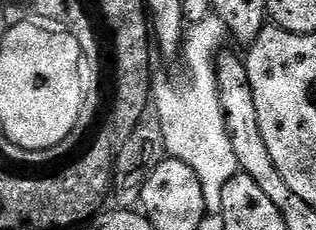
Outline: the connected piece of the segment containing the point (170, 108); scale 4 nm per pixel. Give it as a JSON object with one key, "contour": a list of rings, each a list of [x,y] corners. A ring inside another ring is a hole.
{"contour":[[[210,16],[199,24],[201,38],[186,37],[183,43],[183,59],[185,58],[185,74],[189,79],[186,82],[161,82],[155,86],[155,105],[158,112],[159,124],[164,138],[164,153],[171,158],[178,158],[195,176],[199,176],[199,184],[203,184],[203,196],[206,207],[210,211],[220,211],[223,204],[223,187],[227,180],[231,180],[239,173],[239,167],[235,160],[235,148],[231,148],[231,136],[227,132],[223,104],[219,100],[219,84],[217,83],[217,67],[215,55],[227,42],[227,31],[221,19]]]}

